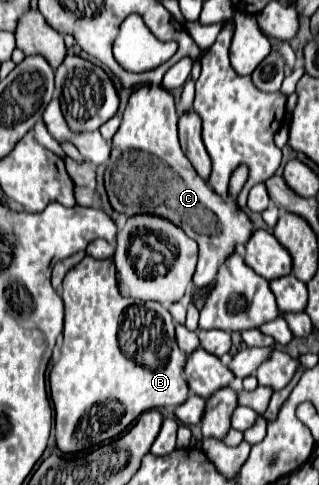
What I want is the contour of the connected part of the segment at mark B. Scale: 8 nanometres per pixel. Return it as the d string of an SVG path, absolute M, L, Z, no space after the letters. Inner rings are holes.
M86 256L76 264L64 278L62 300L64 340L60 358L50 366L48 376L56 412L56 446L60 452L74 454L108 444L142 412L178 406L188 398L190 390L182 374L184 354L174 340L170 314L158 304L122 298L112 258L94 260ZM150 320L154 322L146 328L144 322Z

